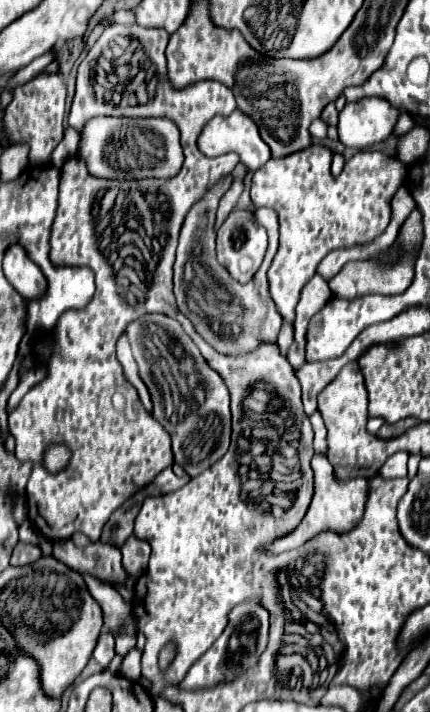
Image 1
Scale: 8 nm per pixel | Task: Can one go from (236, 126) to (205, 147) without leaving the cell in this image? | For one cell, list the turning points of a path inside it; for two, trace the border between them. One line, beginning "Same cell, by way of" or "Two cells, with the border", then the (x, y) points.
Same cell, by way of (229, 135)

